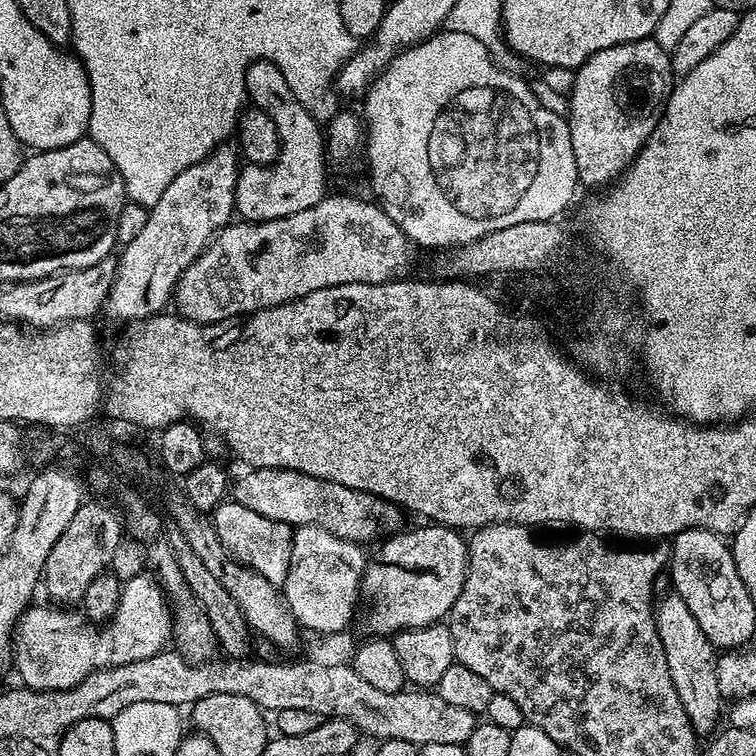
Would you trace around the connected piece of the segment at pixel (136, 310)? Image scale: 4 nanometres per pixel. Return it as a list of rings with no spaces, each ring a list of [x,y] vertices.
[[[235,143],[219,144],[205,160],[182,170],[182,174],[178,174],[178,178],[174,178],[174,182],[166,186],[162,198],[158,198],[156,205],[148,209],[146,226],[143,227],[138,238],[123,245],[124,253],[118,256],[114,286],[103,306],[106,316],[108,312],[112,320],[135,322],[145,320],[147,316],[163,313],[167,309],[164,308],[167,304],[169,307],[176,291],[176,283],[180,281],[182,274],[204,253],[212,237],[233,219],[236,211],[234,186],[238,184],[238,174],[241,170],[241,165],[236,164],[236,160],[238,161],[238,148]]]

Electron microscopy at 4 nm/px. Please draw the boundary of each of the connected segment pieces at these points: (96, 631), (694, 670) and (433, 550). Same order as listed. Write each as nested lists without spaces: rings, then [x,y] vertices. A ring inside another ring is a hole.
[[[141,574],[127,581],[122,587],[117,609],[107,623],[97,626],[80,610],[68,606],[48,606],[52,608],[29,607],[28,611],[16,621],[12,642],[14,669],[20,675],[19,683],[36,692],[57,692],[78,686],[91,672],[102,668],[114,668],[150,658],[165,651],[172,638],[172,609],[164,589],[151,575]]]
[[[669,594],[661,600],[659,597],[654,604],[654,615],[658,638],[666,654],[666,666],[670,670],[670,682],[674,682],[674,690],[678,690],[678,702],[682,702],[682,710],[686,710],[686,718],[690,718],[690,726],[697,737],[707,737],[717,727],[722,705],[716,673],[717,649],[712,647],[706,634],[702,634],[702,626],[698,626],[694,614],[690,614],[690,606],[686,606],[680,596]]]
[[[431,522],[425,528],[412,528],[409,532],[400,532],[392,536],[376,552],[376,560],[369,559],[364,569],[362,588],[372,595],[372,609],[368,612],[368,628],[380,638],[388,638],[408,628],[425,628],[441,623],[451,612],[468,569],[468,540],[457,529],[447,528],[444,524]]]

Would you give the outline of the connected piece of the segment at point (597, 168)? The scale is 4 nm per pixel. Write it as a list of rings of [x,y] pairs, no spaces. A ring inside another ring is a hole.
[[[654,38],[635,40],[610,46],[610,50],[598,50],[598,54],[594,54],[581,68],[575,69],[575,73],[574,90],[568,97],[569,108],[566,115],[570,146],[574,146],[579,183],[583,187],[585,184],[588,188],[603,189],[623,176],[650,134],[654,134],[660,115],[664,112],[664,104],[674,87],[672,57],[669,49],[663,48]]]

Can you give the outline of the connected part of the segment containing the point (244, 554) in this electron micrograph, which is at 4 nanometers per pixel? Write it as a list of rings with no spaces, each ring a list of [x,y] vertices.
[[[235,502],[217,504],[210,519],[216,527],[216,536],[221,546],[228,548],[227,555],[231,559],[246,568],[252,568],[277,588],[284,586],[289,574],[290,554],[293,553],[295,527],[292,524],[264,518]]]

